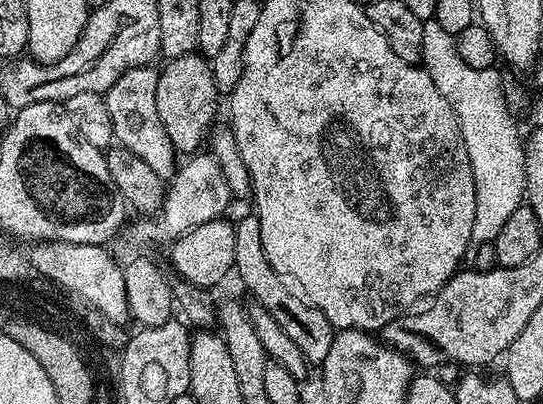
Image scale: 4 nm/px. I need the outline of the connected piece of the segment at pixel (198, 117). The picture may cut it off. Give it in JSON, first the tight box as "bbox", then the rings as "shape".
{"bbox":[157,54,221,153],"shape":[[[192,54],[177,60],[167,60],[164,65],[159,72],[157,82],[157,114],[161,117],[165,134],[169,134],[169,142],[173,142],[176,153],[198,153],[202,149],[199,147],[202,144],[204,147],[216,123],[215,111],[218,110],[221,100],[208,57]]]}

